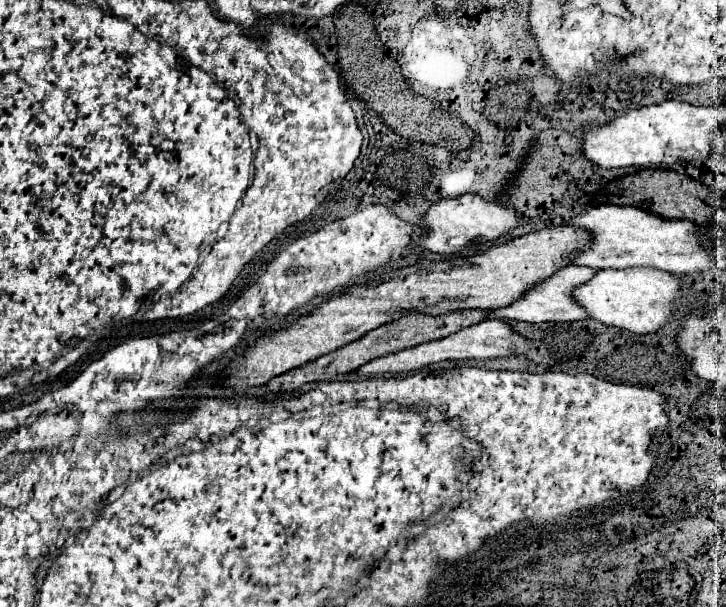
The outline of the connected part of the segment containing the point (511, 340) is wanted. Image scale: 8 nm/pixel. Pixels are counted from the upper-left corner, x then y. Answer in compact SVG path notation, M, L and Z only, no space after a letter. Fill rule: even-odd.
M486 319L478 325L464 327L454 335L448 335L440 341L428 341L418 347L410 347L392 355L378 357L370 361L368 365L360 367L356 373L362 377L374 377L374 375L384 375L384 373L402 373L402 371L414 371L422 369L424 365L446 361L446 359L492 359L492 357L512 357L512 355L522 355L528 353L534 347L534 341L520 335L518 331L512 331L512 327L506 321L500 319Z

